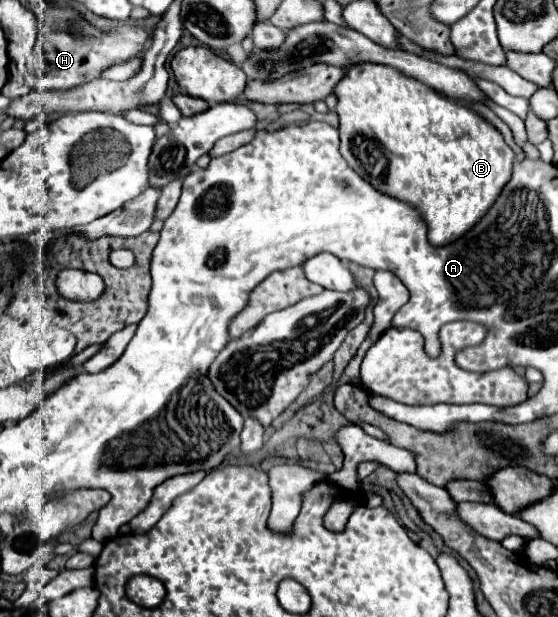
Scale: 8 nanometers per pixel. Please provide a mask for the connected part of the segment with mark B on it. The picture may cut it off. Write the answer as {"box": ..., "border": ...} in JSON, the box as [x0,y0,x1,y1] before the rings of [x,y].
{"box":[334,63,514,247],"border":[[[358,63],[358,65],[352,65],[352,67],[346,67],[346,77],[344,81],[340,81],[336,87],[334,87],[334,95],[338,97],[338,105],[336,105],[336,113],[340,117],[340,127],[338,127],[338,133],[340,133],[340,153],[342,157],[350,163],[352,169],[358,171],[358,175],[362,175],[368,183],[372,183],[376,189],[396,197],[396,199],[402,199],[402,201],[408,201],[410,205],[414,205],[422,219],[428,223],[428,239],[432,245],[440,247],[440,245],[448,245],[452,243],[454,239],[462,237],[470,227],[472,223],[476,223],[480,219],[480,215],[484,215],[490,205],[496,201],[496,197],[500,195],[500,189],[508,183],[510,175],[512,175],[512,159],[514,159],[514,151],[506,145],[502,133],[492,125],[488,123],[482,115],[478,115],[476,111],[470,109],[468,101],[462,101],[462,99],[452,99],[448,95],[444,95],[442,91],[436,91],[434,87],[430,85],[424,85],[422,81],[416,81],[414,77],[406,77],[404,73],[400,73],[398,69],[394,67],[388,67],[388,65],[376,65],[376,63]]]}

